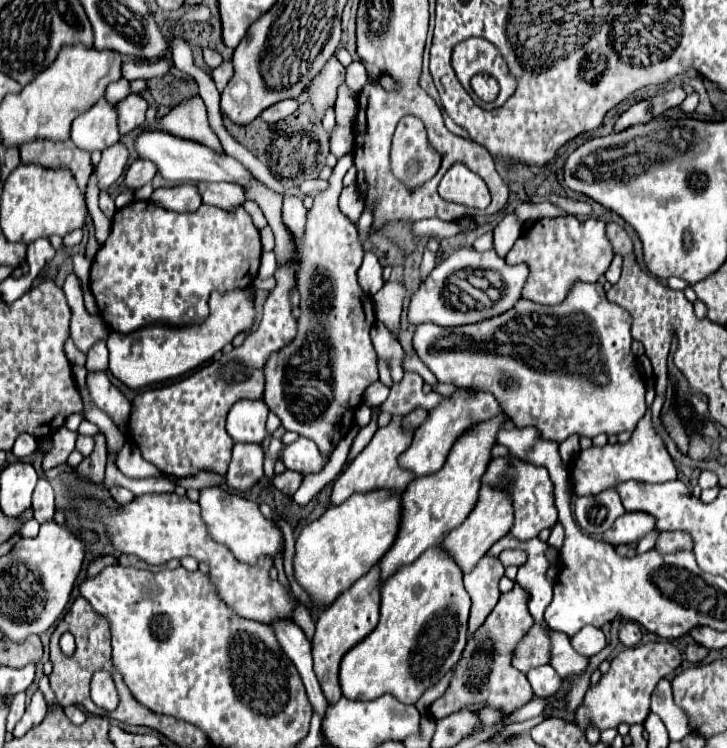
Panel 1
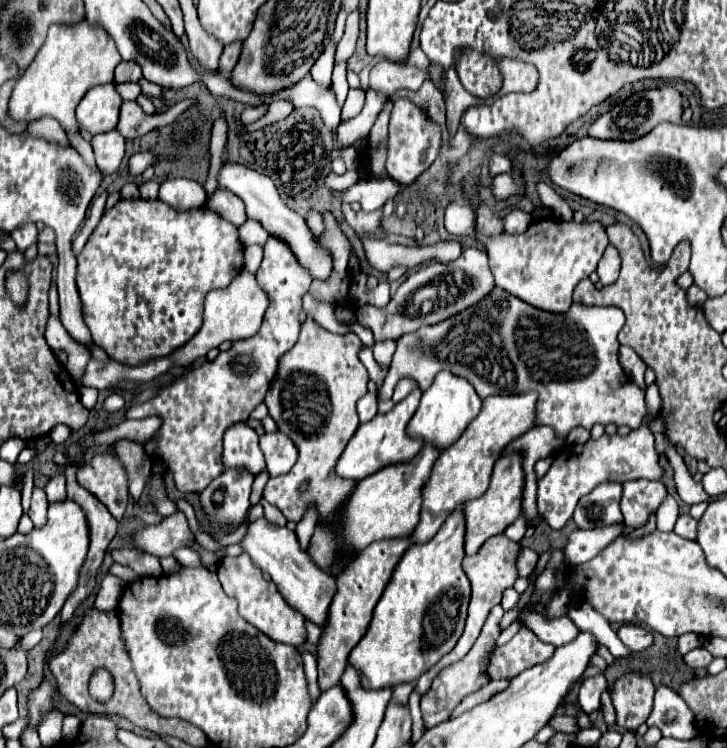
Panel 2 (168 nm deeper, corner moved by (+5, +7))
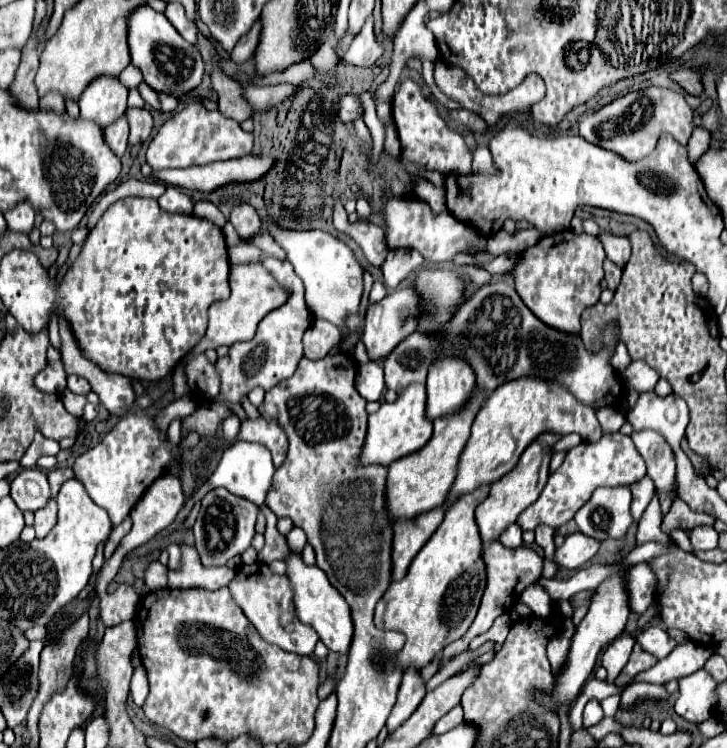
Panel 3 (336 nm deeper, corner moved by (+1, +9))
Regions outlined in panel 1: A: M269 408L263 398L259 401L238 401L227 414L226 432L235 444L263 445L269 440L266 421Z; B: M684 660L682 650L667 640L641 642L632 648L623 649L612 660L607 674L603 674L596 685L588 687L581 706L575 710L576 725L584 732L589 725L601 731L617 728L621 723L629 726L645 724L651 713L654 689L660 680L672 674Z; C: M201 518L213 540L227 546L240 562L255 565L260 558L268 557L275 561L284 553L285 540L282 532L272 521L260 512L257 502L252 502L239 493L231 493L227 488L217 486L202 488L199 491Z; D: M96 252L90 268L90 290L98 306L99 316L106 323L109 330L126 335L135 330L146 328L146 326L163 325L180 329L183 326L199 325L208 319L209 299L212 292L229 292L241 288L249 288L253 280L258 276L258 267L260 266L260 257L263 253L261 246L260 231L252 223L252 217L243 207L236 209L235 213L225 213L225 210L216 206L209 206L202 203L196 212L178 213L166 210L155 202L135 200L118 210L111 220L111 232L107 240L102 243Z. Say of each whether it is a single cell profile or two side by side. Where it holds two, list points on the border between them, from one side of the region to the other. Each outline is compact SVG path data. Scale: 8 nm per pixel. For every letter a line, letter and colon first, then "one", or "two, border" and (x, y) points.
A: one
B: one
C: one
D: one

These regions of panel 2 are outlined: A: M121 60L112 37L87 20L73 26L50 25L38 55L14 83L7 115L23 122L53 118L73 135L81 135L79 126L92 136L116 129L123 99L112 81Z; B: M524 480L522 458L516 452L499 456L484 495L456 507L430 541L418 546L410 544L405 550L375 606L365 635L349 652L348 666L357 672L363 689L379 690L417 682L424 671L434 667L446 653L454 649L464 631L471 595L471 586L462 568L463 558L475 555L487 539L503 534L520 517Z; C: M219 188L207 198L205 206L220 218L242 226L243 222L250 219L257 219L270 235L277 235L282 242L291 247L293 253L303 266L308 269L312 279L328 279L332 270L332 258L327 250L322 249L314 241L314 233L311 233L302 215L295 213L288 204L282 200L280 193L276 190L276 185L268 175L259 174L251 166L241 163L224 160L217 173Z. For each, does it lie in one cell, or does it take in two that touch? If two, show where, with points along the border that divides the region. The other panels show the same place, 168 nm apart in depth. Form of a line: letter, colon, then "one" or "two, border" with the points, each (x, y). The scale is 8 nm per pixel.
A: two, border (111, 82), (93, 86), (80, 99), (75, 108), (75, 117), (79, 125)
B: two, border (463, 506), (463, 552), (466, 555)
C: two, border (219, 188), (231, 190), (242, 201), (248, 217)

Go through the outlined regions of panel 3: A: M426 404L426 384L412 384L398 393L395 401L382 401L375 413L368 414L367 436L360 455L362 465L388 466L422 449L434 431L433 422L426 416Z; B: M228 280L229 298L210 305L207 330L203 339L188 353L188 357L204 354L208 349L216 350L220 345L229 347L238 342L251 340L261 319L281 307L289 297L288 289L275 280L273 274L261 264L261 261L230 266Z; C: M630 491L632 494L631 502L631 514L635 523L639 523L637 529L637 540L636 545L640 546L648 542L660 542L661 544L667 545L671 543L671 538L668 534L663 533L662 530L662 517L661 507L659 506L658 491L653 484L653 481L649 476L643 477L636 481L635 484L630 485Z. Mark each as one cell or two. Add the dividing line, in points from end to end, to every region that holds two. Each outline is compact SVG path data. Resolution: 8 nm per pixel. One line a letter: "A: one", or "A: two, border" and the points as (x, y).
A: one
B: one
C: two, border (657, 491), (650, 498), (638, 522)

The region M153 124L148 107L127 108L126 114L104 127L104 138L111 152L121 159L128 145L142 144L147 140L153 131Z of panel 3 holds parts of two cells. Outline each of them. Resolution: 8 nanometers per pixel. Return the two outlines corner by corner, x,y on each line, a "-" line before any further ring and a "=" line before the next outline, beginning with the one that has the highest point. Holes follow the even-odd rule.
148,107
127,108
126,116
130,127
128,145
142,144
153,131
154,121
=
126,114
115,120
108,127
104,127
104,138
116,157
120,158
125,154
128,149
128,136
130,127

